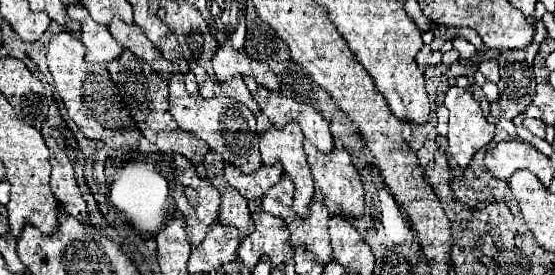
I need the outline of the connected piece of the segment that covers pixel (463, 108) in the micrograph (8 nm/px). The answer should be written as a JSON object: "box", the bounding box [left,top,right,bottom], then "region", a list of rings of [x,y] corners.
{"box":[445,87,495,167],"region":[[[461,87],[447,89],[445,107],[451,113],[447,133],[449,153],[461,167],[467,167],[473,153],[493,141],[495,125],[481,115],[479,103]]]}

